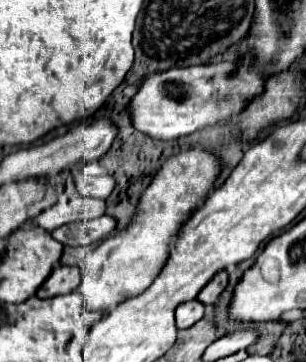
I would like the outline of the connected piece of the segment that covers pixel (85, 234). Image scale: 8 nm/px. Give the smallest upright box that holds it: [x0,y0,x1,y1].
[52,215,116,245]

